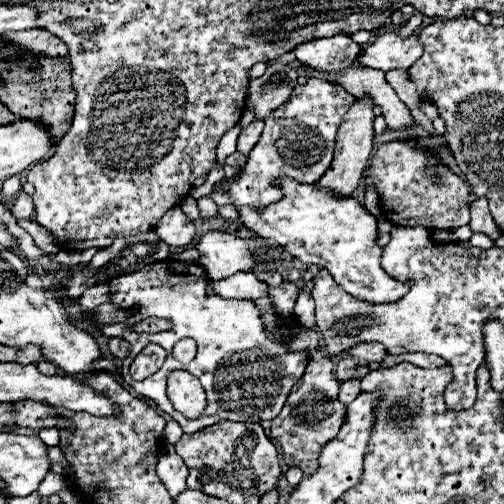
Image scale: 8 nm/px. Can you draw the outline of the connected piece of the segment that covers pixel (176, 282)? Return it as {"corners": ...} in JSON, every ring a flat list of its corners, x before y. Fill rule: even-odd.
{"corners":[[156,262,134,274,118,276,110,280,110,288,112,288,114,304,120,304,122,308,130,308,130,304,140,304,140,312,134,312,124,324,108,324,100,328,106,336,118,336,132,344,132,352,128,358,124,358,122,364,124,382,132,386,140,396,158,404,158,408,164,414,168,414,172,420,176,420,186,434,194,434,200,428,208,428,220,420,232,420,232,422,274,420,280,414,290,394,290,388,294,386,294,382,298,382,298,378,306,370,308,354,294,352,288,348,288,342,300,328,294,318,294,304,298,300,300,288,290,280,284,280,278,286,278,318,282,320,282,324,280,324,280,332,276,332,274,336,272,332,266,332,260,318,260,310,252,300,224,300,210,292,210,282,206,276,192,280,186,274,172,274,166,262],[150,316,172,320,174,324,172,330,160,334,138,334,132,330,134,324],[186,336,196,340,198,352,192,362,180,364,178,360,172,358,172,346],[146,344,160,344,168,352,166,366,162,366,156,374,148,376,146,380,136,382,128,374,128,368,134,362,136,354,140,354],[180,368,192,372,202,382,208,396,208,406,202,412,202,416,196,420,190,420,180,412,176,412,164,390,166,388,164,376]]}

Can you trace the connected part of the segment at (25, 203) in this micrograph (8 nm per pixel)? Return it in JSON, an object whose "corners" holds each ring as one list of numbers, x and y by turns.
{"corners":[[18,192,14,204,12,204,12,214,20,220,20,218,30,218,34,212,34,204,32,204,32,196,28,196,26,192]]}

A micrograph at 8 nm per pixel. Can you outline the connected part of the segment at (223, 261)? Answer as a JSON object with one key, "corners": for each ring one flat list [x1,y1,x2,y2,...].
{"corners":[[208,232,198,242,200,264,210,280,222,280,236,272,250,272,256,266,246,242,228,232]]}

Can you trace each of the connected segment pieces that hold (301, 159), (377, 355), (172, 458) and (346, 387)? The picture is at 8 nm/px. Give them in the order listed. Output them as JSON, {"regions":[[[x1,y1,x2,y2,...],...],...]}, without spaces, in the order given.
{"regions":[[[310,78,306,84,298,84,288,102,282,106,282,112,272,112,266,118,262,138,248,154,248,162,242,172,230,180,224,178,220,184,228,186,228,190,214,190,210,198,216,204,262,208,278,202,282,196,280,188,272,184,278,174,290,176,302,184,316,184,332,162,336,130,352,102,354,96,348,94,346,88,326,78]],[[368,342,368,344,360,344,360,346,352,348,350,354,352,354,352,358,356,358,362,364,382,364,384,358,388,356,388,350,380,342]],[[164,446,164,450,160,452,158,464,156,464,156,474,160,476,160,480,164,482,164,486,172,498,176,498,182,490,186,490,188,468,186,468,184,460,176,454,174,446]],[[360,380,340,382,340,402,342,402,342,404,350,404,352,400,356,400,356,396,358,396,360,392,362,392]]]}

